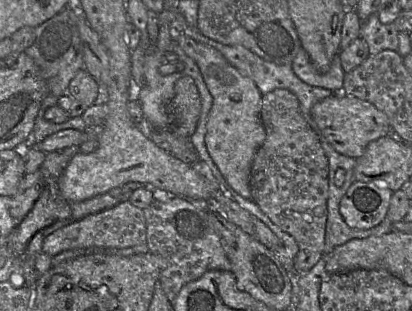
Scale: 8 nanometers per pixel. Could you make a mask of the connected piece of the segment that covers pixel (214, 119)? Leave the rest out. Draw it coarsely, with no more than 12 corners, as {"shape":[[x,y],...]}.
{"shape":[[176,41],[213,98],[208,153],[251,199],[251,166],[266,138],[263,94],[217,49]]}

